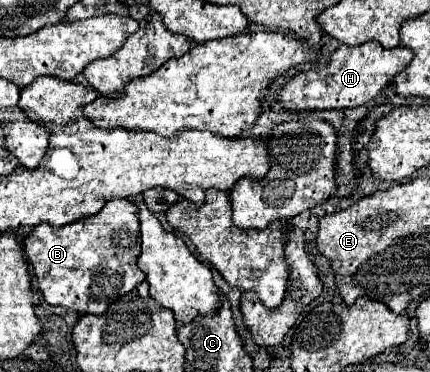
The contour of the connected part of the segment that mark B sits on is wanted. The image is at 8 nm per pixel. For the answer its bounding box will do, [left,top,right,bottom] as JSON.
[24,197,146,315]

